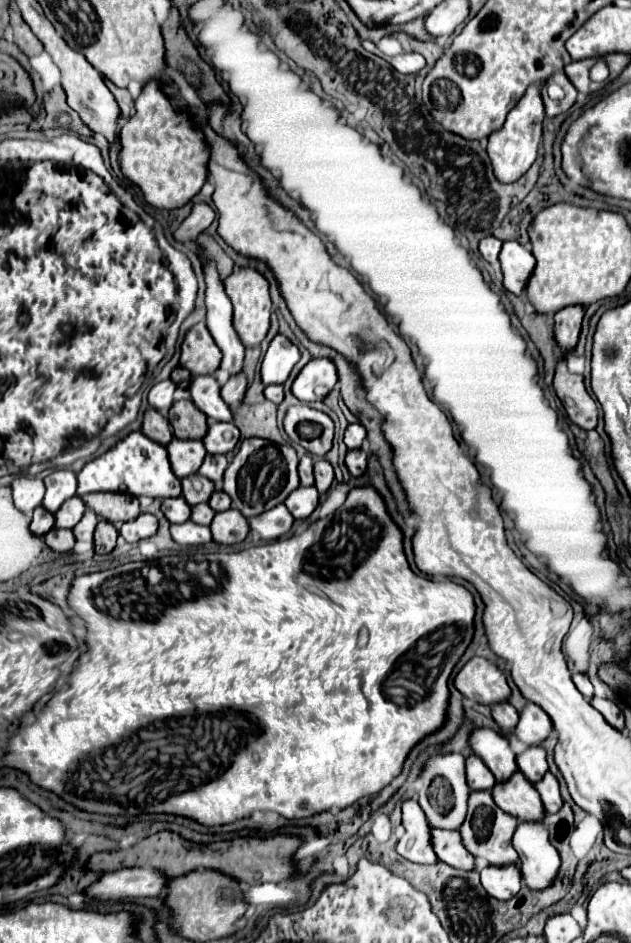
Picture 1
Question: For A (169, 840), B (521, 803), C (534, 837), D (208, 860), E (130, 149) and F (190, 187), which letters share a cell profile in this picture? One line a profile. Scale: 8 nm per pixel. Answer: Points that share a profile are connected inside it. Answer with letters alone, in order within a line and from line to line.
A D
B
C
E F

